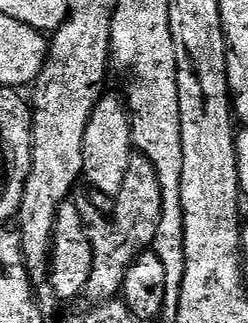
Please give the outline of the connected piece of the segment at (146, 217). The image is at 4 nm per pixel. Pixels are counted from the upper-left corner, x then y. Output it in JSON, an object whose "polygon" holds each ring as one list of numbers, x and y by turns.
{"polygon":[[132,155,121,191,115,196,115,210,109,215,92,212,85,228,93,251,93,267,89,271,89,283,85,283,83,293,91,303,114,301,123,292,125,275,137,259,137,255,148,252,156,238,161,220,161,185,153,163,145,156]]}

